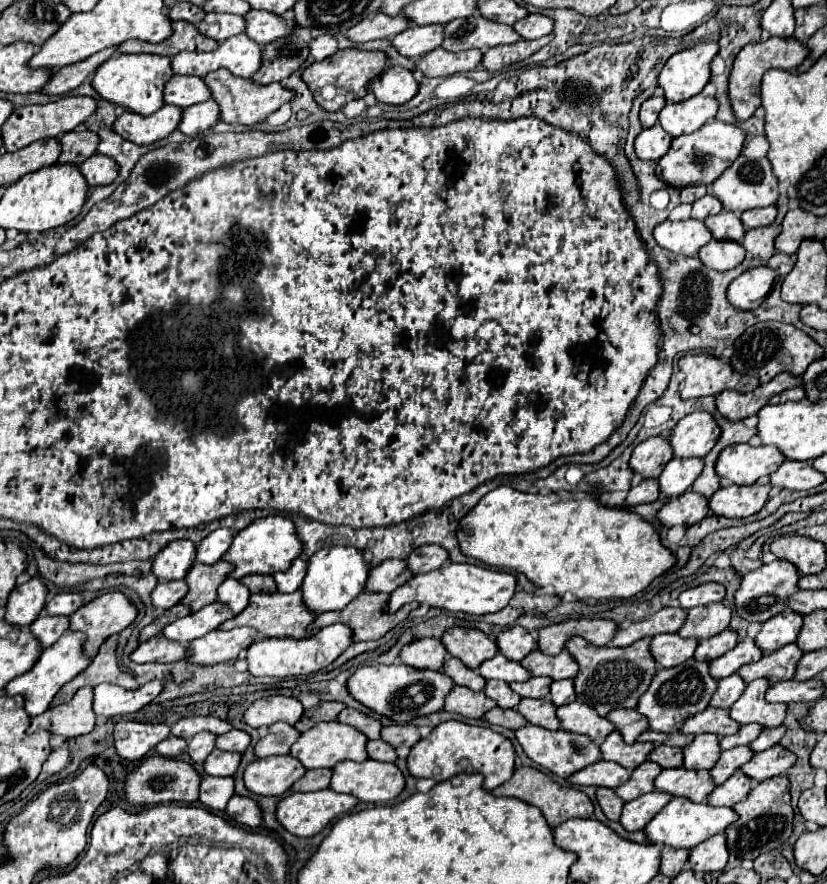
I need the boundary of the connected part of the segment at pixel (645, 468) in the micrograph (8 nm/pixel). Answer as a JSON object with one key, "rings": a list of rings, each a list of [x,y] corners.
{"rings":[[[655,435],[641,441],[631,455],[631,469],[641,473],[643,477],[657,477],[663,465],[673,459],[673,449],[669,445],[669,437]]]}

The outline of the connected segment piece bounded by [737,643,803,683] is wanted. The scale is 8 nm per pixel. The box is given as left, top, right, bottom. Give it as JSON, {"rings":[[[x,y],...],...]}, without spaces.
{"rings":[[[789,643],[781,649],[777,649],[775,653],[763,655],[759,661],[743,665],[737,673],[745,683],[751,683],[759,677],[765,677],[769,683],[777,683],[777,681],[787,681],[793,677],[795,673],[795,665],[799,661],[799,657],[803,655],[803,651],[795,645]]]}

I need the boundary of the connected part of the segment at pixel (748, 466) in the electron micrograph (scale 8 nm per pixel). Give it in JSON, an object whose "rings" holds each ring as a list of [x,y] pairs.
{"rings":[[[749,443],[729,445],[721,451],[717,459],[719,477],[735,483],[735,485],[751,485],[759,477],[771,475],[785,461],[783,453],[775,445],[759,445],[753,447]]]}

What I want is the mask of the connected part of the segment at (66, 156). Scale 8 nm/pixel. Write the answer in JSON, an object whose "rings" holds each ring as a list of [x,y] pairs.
{"rings":[[[81,131],[81,133],[65,133],[59,143],[61,143],[61,155],[59,155],[59,163],[71,163],[71,165],[81,165],[85,159],[89,159],[95,151],[97,151],[97,143],[99,137],[95,137],[95,133],[91,131]]]}

